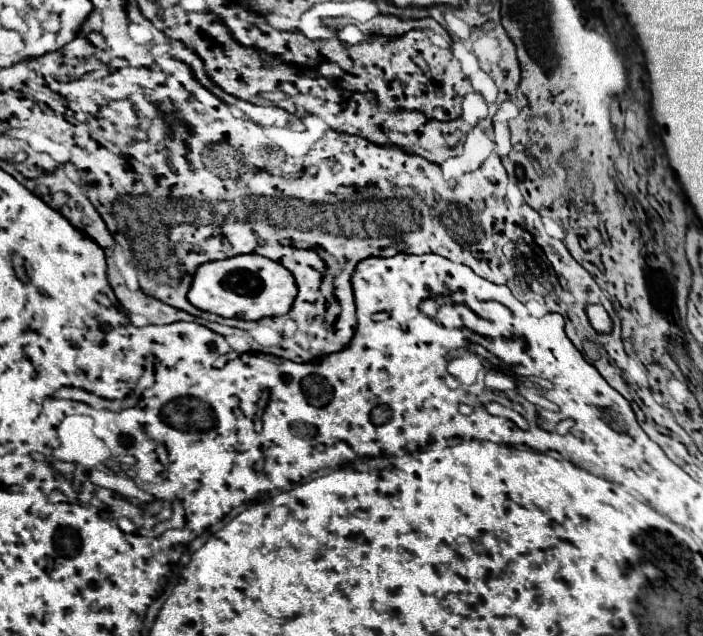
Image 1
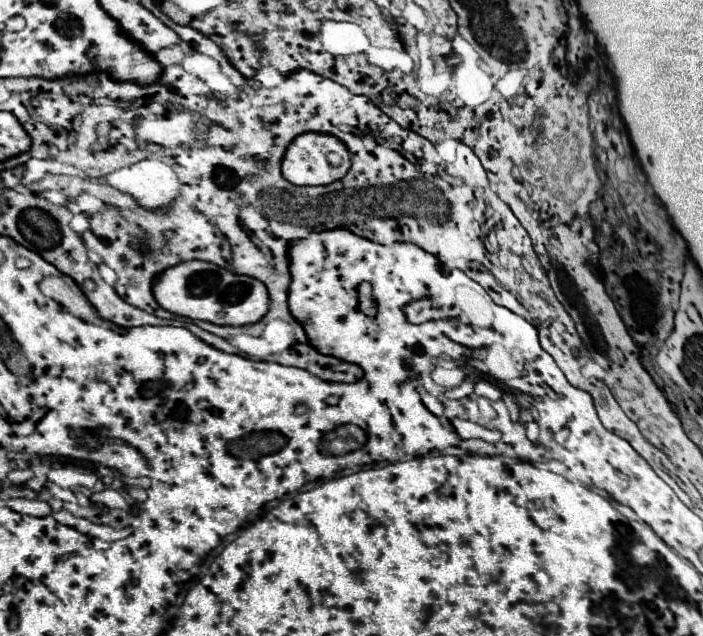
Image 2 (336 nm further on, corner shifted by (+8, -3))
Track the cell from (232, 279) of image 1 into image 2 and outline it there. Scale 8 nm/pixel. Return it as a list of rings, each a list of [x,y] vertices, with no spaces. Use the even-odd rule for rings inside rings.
[[[200,260],[182,262],[162,272],[154,280],[154,298],[164,310],[172,314],[186,316],[192,320],[206,320],[222,326],[254,324],[266,316],[270,306],[270,296],[260,280],[252,276],[234,274],[226,268]]]

